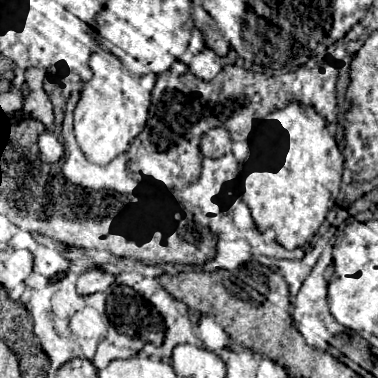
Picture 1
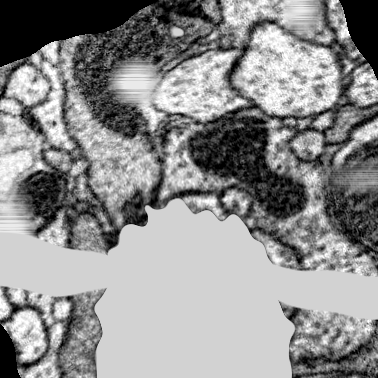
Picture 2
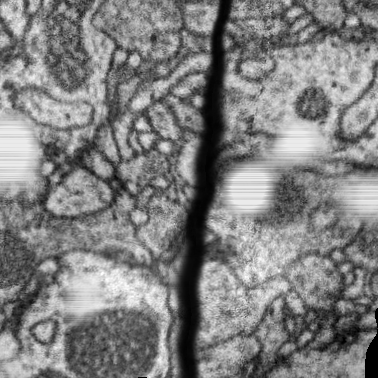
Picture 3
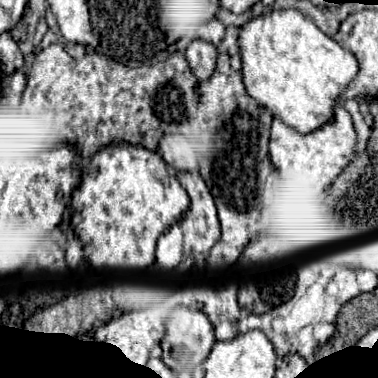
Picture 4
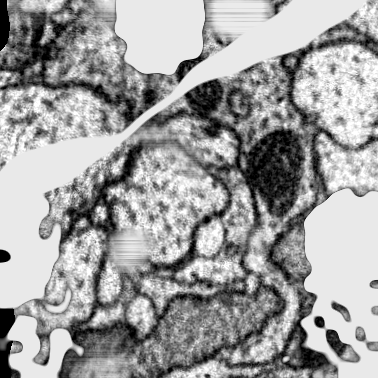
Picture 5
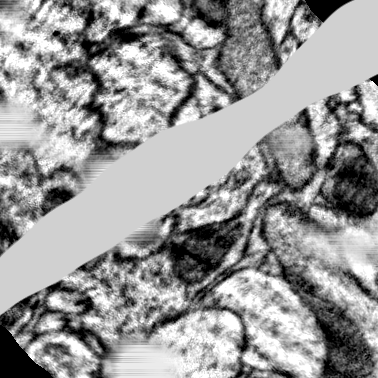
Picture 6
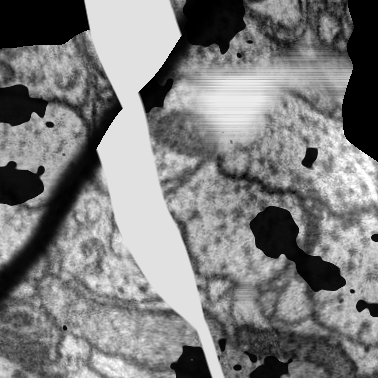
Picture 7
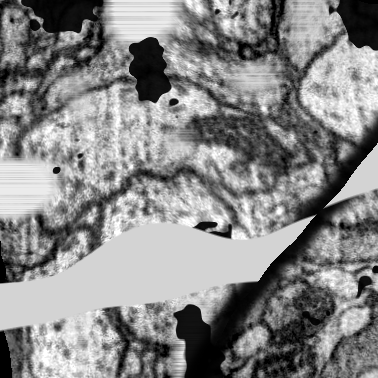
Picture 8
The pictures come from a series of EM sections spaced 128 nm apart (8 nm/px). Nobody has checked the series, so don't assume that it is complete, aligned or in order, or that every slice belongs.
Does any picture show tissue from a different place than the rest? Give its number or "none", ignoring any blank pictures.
3

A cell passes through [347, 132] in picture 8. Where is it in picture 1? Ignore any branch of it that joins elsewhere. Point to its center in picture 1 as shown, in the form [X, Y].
[147, 24]

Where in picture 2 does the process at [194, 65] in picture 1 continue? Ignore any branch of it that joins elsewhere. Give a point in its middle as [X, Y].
[308, 143]

